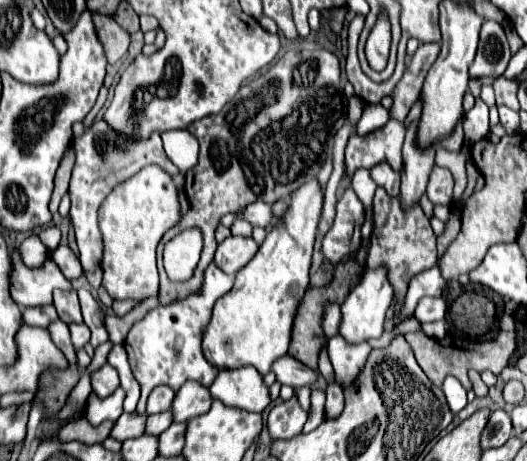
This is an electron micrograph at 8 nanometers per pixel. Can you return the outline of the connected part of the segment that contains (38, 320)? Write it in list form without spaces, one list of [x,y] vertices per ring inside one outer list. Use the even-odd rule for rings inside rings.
[[[52,304],[48,306],[34,306],[34,308],[22,308],[22,320],[28,326],[40,326],[46,328],[54,318],[58,318]]]

